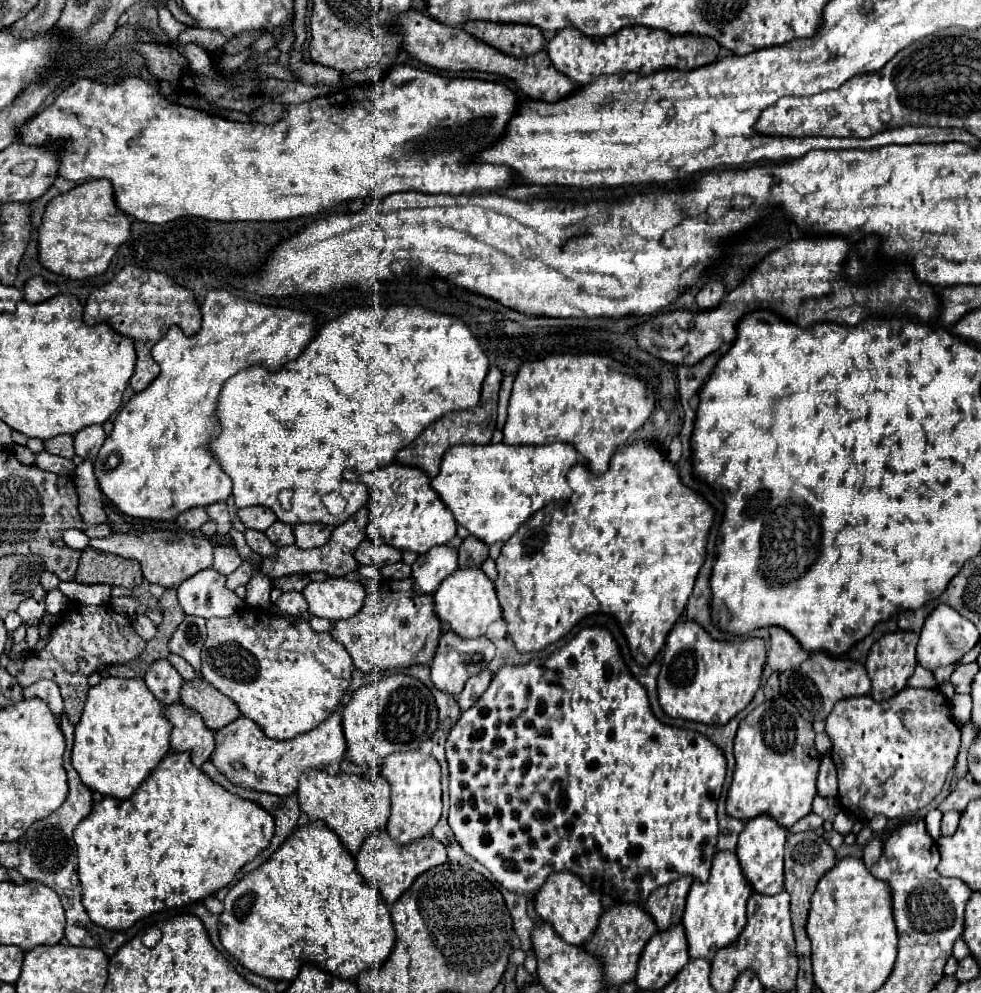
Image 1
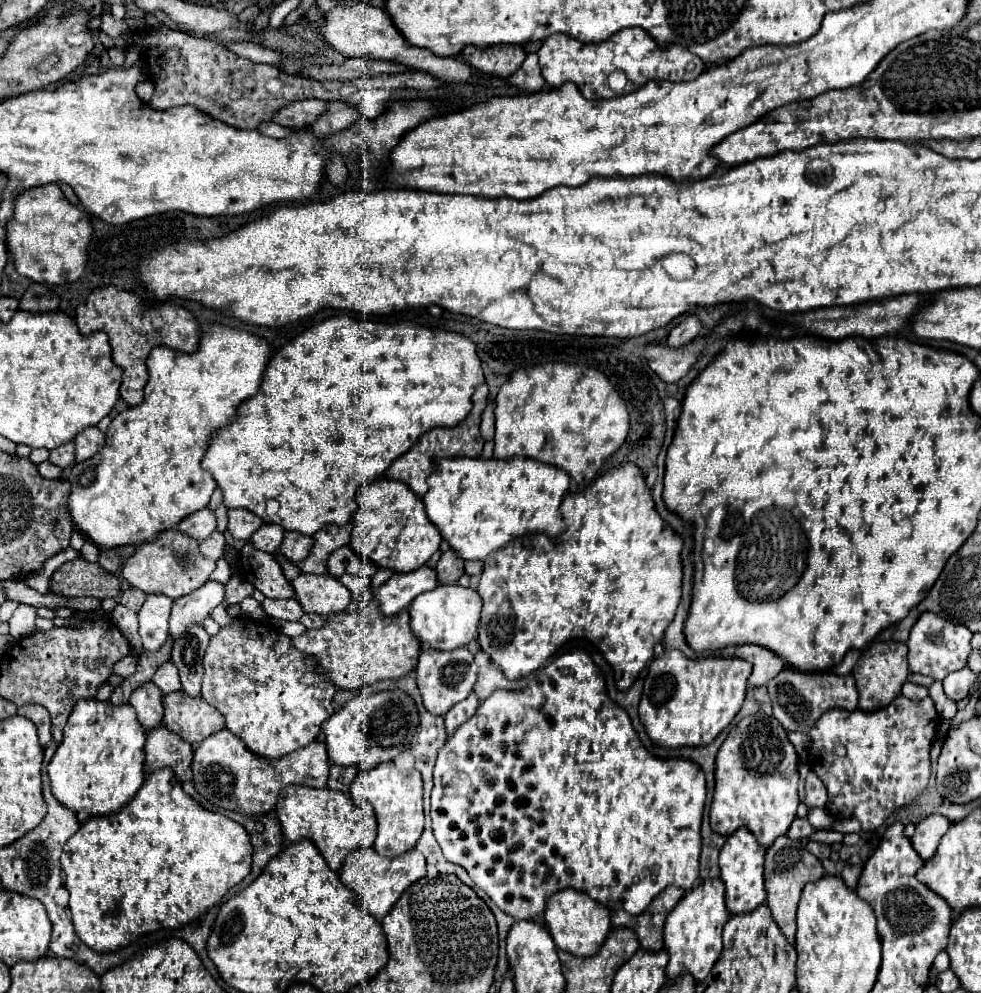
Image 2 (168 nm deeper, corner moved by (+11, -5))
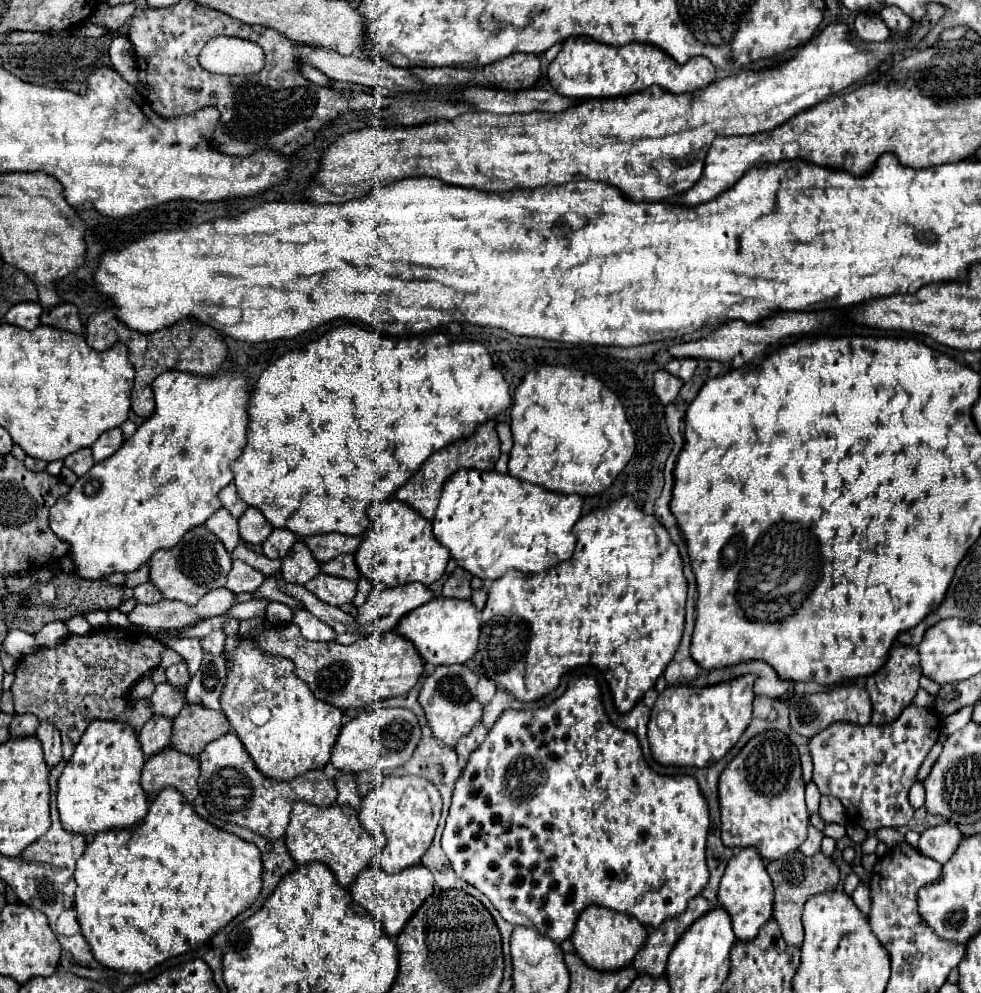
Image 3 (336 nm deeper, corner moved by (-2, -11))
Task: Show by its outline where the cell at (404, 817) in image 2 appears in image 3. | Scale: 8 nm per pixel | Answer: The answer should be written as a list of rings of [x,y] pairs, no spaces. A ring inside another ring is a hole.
[[[416,775],[386,777],[380,787],[368,793],[368,805],[386,835],[386,847],[376,857],[380,859],[380,867],[386,873],[398,873],[406,867],[418,865],[434,839],[434,831],[442,813],[442,799],[438,789],[430,781]]]

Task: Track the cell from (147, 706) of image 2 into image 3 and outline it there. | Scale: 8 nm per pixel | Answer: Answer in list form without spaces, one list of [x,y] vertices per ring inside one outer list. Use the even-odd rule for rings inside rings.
[[[156,715],[152,717],[140,731],[138,731],[138,743],[142,747],[142,753],[146,757],[152,757],[166,749],[170,745],[170,733],[172,733],[172,719]]]

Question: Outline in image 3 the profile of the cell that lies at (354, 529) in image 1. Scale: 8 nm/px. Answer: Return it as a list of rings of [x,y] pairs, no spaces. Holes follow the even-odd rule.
[[[330,533],[330,535],[310,535],[310,537],[302,537],[302,541],[310,547],[314,559],[318,559],[320,563],[334,559],[336,555],[342,553],[354,553],[358,549],[358,545],[362,543],[362,537],[346,537],[346,535],[338,535],[338,533]]]

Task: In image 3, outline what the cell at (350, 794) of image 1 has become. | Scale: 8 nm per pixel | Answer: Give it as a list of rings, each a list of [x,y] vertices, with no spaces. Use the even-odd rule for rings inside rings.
[[[294,803],[290,811],[290,823],[286,827],[286,847],[290,857],[298,865],[308,865],[312,861],[326,863],[326,867],[336,875],[342,887],[350,887],[356,875],[370,865],[370,861],[380,853],[374,837],[360,825],[356,811],[350,807],[332,805],[328,809],[314,807],[310,803]]]

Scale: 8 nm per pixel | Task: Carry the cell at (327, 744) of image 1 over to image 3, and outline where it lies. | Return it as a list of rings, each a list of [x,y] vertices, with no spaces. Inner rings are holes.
[[[232,731],[208,743],[198,759],[200,759],[198,785],[208,813],[216,819],[246,827],[266,839],[278,839],[284,835],[290,807],[296,801],[306,801],[316,807],[332,807],[338,795],[334,781],[322,769],[304,773],[302,777],[284,783],[264,777],[262,773],[258,773],[242,741]]]

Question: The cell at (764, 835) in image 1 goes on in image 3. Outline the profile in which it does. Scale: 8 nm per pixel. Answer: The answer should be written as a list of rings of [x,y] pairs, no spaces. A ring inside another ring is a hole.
[[[754,847],[740,849],[740,853],[728,861],[728,867],[718,887],[718,907],[730,915],[734,935],[738,941],[744,943],[754,939],[760,927],[772,917],[772,881],[766,875],[766,863]]]

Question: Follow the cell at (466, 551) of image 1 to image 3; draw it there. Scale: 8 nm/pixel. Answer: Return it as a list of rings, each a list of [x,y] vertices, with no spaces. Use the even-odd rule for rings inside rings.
[[[456,569],[444,583],[442,595],[448,599],[470,599],[472,597],[472,589],[470,589],[470,575],[466,575],[466,571]]]

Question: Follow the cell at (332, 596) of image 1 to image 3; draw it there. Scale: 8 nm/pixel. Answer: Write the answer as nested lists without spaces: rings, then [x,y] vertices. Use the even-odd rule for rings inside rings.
[[[318,573],[316,579],[310,579],[310,583],[304,585],[312,595],[316,595],[320,601],[340,607],[344,603],[352,603],[356,595],[356,581],[332,577],[326,573]]]

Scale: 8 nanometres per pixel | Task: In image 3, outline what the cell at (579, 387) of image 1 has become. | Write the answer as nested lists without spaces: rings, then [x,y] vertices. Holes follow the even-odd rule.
[[[558,367],[552,371],[536,369],[530,371],[522,383],[514,391],[514,403],[512,403],[512,437],[514,447],[510,451],[510,463],[508,471],[510,475],[516,475],[516,479],[538,483],[540,487],[546,487],[554,493],[564,495],[596,495],[608,489],[618,473],[626,467],[626,463],[634,455],[634,433],[626,419],[626,411],[614,395],[600,379],[592,375],[584,375],[578,369],[566,369]]]

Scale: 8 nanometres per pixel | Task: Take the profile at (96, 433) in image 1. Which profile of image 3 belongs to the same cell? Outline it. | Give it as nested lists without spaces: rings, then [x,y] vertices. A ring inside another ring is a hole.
[[[118,427],[102,433],[102,435],[94,441],[94,445],[92,445],[94,459],[96,459],[96,461],[108,459],[110,455],[114,455],[114,453],[120,449],[122,441],[124,441],[124,437],[122,437],[122,431],[120,431]]]

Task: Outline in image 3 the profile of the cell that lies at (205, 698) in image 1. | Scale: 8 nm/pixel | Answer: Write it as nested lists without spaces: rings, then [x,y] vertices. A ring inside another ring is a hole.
[[[202,705],[182,707],[172,723],[172,739],[170,745],[180,753],[188,753],[198,757],[198,753],[214,739],[226,735],[230,731],[230,723],[222,711],[212,711]]]

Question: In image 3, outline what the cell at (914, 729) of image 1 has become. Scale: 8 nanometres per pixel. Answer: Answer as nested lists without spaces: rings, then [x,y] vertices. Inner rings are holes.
[[[908,705],[902,711],[902,715],[894,723],[888,723],[888,725],[834,723],[834,725],[826,727],[824,731],[820,731],[818,735],[814,735],[808,743],[810,757],[814,763],[812,781],[816,783],[816,787],[822,795],[834,795],[842,801],[850,823],[860,825],[870,833],[874,833],[876,829],[882,829],[882,827],[906,825],[914,815],[914,809],[908,803],[908,791],[916,781],[916,773],[918,773],[922,761],[926,759],[932,745],[938,741],[938,735],[940,735],[940,719],[934,715],[932,709],[916,707],[916,705]],[[840,761],[847,763],[848,770],[844,770]]]

